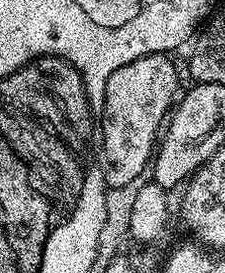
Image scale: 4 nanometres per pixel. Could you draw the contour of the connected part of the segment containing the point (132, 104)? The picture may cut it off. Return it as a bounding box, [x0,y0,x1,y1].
[99,53,178,188]

